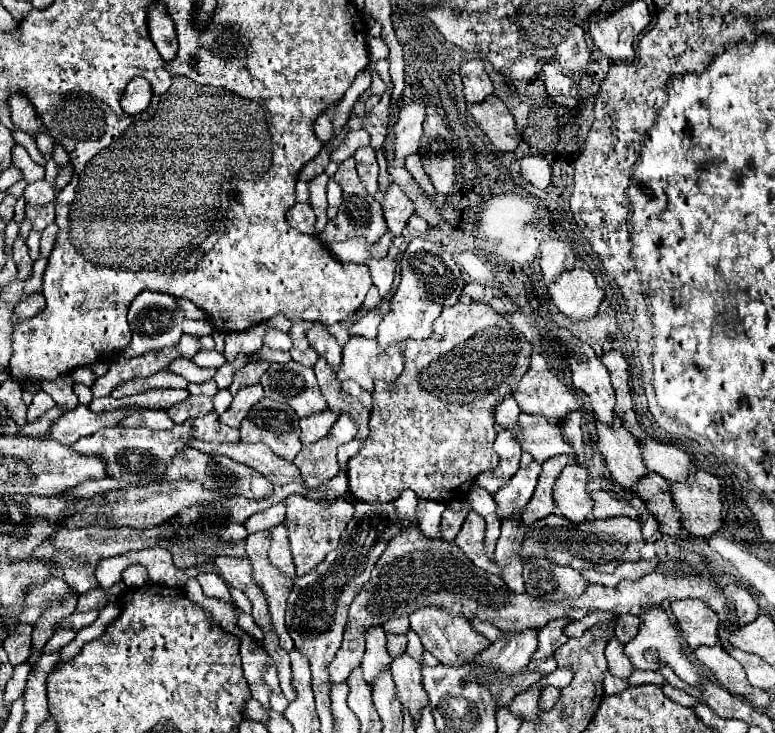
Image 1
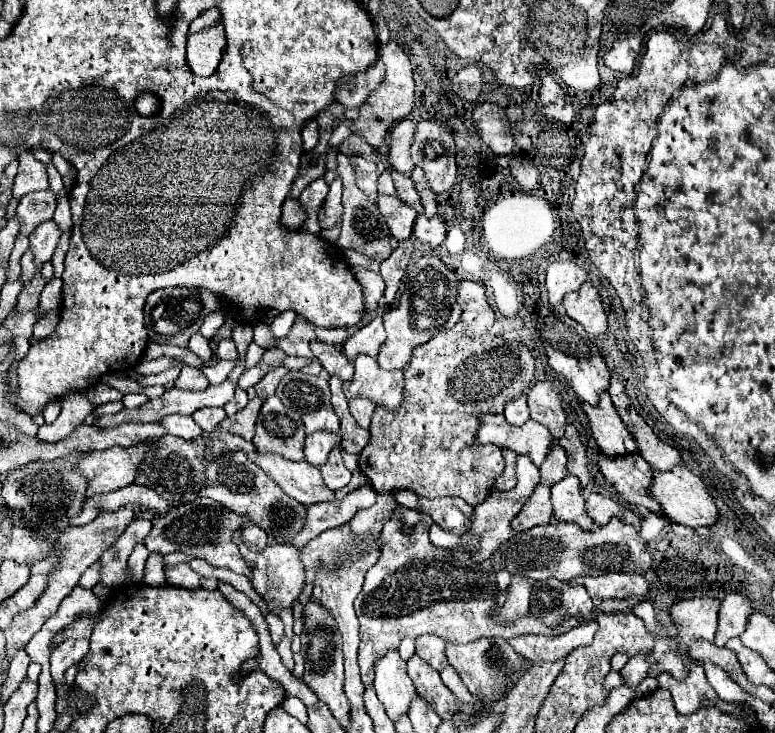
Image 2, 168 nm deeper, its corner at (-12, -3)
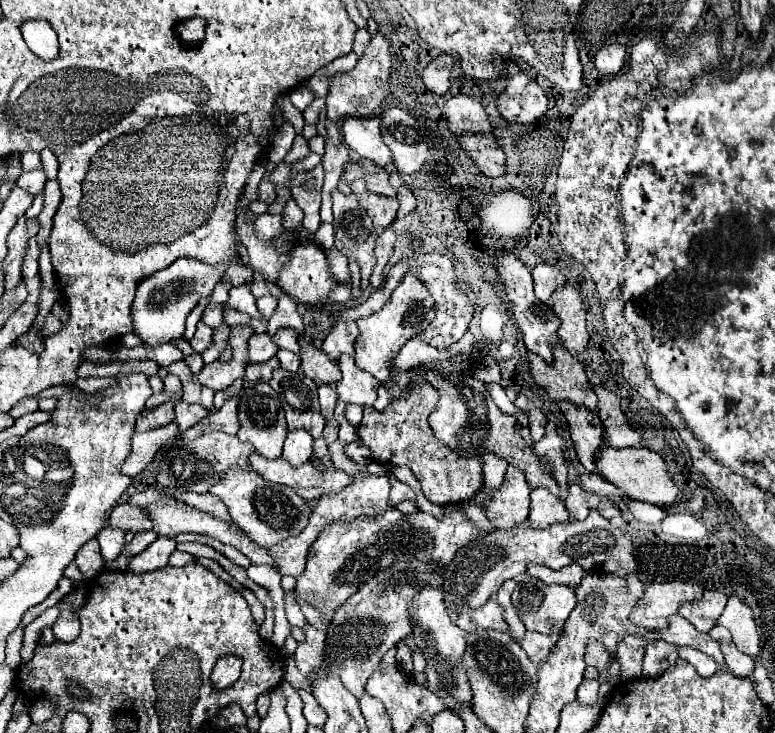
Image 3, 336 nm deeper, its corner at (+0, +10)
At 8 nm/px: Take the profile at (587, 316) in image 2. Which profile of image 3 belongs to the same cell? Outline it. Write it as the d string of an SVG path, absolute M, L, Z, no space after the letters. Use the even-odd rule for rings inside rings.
M562 285L552 293L554 311L560 317L560 339L564 341L566 349L582 351L588 341L590 333L586 329L586 303L582 293L576 285Z

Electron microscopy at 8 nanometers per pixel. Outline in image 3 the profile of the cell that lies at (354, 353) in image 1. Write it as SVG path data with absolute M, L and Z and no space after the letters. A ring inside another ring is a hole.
M344 355L338 359L338 367L342 371L342 379L336 383L336 393L340 401L356 403L356 405L374 405L376 391L382 385L370 373L364 373L356 367L352 355Z

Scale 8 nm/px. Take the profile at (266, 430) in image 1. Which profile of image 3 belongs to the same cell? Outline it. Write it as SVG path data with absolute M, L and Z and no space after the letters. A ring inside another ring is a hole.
M258 383L256 387L242 391L238 419L240 419L240 431L238 431L240 441L252 443L254 449L262 457L276 459L276 457L282 455L282 445L284 445L284 439L286 439L288 427L286 427L282 401L280 401L280 397L276 397L276 393L272 393L272 387L268 383Z

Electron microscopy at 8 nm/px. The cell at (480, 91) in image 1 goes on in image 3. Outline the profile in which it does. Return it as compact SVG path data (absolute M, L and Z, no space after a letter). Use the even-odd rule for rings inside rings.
M440 55L440 57L436 57L424 69L424 75L422 75L424 85L430 91L434 91L434 93L444 95L450 89L450 73L452 73L452 67L454 67L454 57L452 55Z

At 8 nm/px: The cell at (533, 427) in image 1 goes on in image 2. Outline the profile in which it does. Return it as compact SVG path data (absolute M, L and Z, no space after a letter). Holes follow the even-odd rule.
M504 414L480 416L476 430L476 444L496 444L516 454L528 454L536 466L544 462L552 442L552 434L542 424L529 419L523 426L510 426Z

